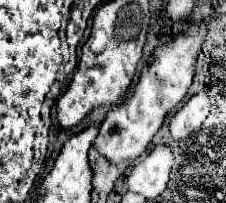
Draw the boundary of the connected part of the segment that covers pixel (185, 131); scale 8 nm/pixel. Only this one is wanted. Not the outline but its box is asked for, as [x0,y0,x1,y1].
[171,91,209,141]

